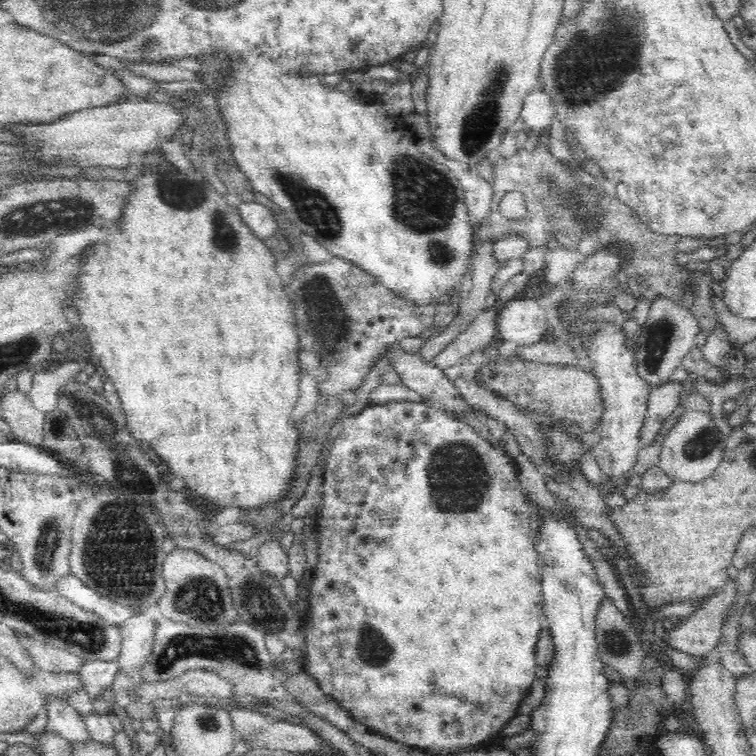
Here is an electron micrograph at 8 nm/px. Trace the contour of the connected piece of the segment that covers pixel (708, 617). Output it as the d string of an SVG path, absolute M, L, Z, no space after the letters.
M726 577L722 586L719 586L718 589L714 590L711 596L706 598L697 611L694 611L687 619L684 619L681 624L675 624L671 628L666 629L666 635L663 638L664 642L666 642L666 644L668 644L673 650L678 650L691 655L707 656L710 650L716 648L718 642L720 642L724 612L726 612L728 607L733 604L737 590L738 583L736 584L734 580L730 580L729 577Z

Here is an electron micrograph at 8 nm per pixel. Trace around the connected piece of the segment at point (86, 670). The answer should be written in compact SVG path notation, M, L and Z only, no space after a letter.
M88 660L86 662L86 666L80 670L80 675L82 675L82 678L84 680L84 690L89 694L91 698L94 698L96 694L100 696L100 689L103 686L106 685L112 685L112 682L114 682L114 678L118 676L118 672L120 672L121 668L118 664L118 661L103 661L103 660Z

